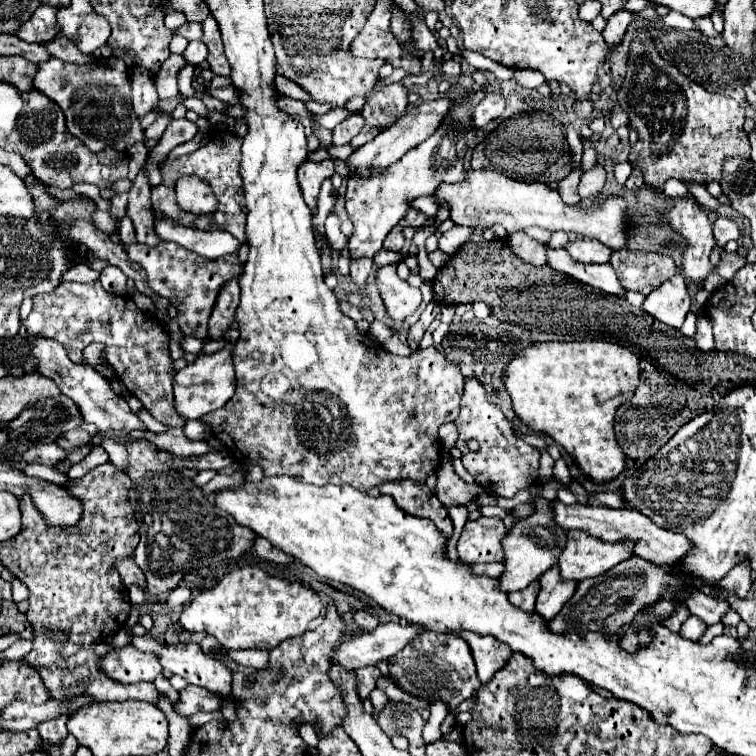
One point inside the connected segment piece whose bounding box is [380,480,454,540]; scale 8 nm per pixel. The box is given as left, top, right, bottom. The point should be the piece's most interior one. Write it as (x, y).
(416, 499)

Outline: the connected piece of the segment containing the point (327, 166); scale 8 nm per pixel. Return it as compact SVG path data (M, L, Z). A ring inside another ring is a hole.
M324 160L324 162L302 162L298 168L298 182L304 194L306 204L316 212L316 196L320 190L320 184L324 178L330 178L334 174L334 162Z

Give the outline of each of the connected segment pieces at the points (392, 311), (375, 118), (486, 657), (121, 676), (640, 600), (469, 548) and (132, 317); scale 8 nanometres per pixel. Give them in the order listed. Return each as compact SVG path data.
M384 266L378 270L378 290L386 304L386 310L394 322L402 322L422 302L418 288L410 286L396 274L396 266Z
M396 82L382 86L362 108L362 116L366 118L366 124L388 128L388 124L394 124L400 114L408 106L408 90Z
M468 630L458 632L458 636L462 636L468 642L482 684L486 684L494 676L494 672L498 672L506 664L508 656L512 654L508 644L496 640L494 636L476 636Z
M124 646L102 658L100 670L122 684L136 684L142 680L154 682L154 678L162 674L160 660L154 652L140 652L134 646Z
M632 556L608 570L604 576L582 580L574 596L564 604L562 612L548 620L548 628L552 628L552 632L564 632L564 628L588 628L594 632L600 632L600 628L612 628L612 632L618 632L634 620L638 610L656 602L666 586L678 588L680 582L674 576L664 574L664 570L652 566L648 560Z
M480 516L478 520L466 522L460 540L458 540L458 556L466 564L474 562L500 562L502 546L500 540L506 534L506 526L500 518Z
M62 282L56 292L34 296L34 306L30 316L22 322L28 330L28 336L44 336L60 342L68 358L76 364L84 358L84 346L92 342L104 344L104 360L114 368L116 378L132 392L152 416L168 426L184 426L184 420L176 416L172 404L172 362L168 354L168 334L160 326L154 314L142 312L136 308L130 296L116 296L106 292L100 282L80 284L80 282Z

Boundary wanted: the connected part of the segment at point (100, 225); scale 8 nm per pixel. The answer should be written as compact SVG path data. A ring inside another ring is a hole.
M96 208L94 212L92 212L92 222L94 222L94 226L102 232L102 234L106 234L106 236L112 236L114 232L116 232L116 218L108 212L108 210L100 210L100 208Z

